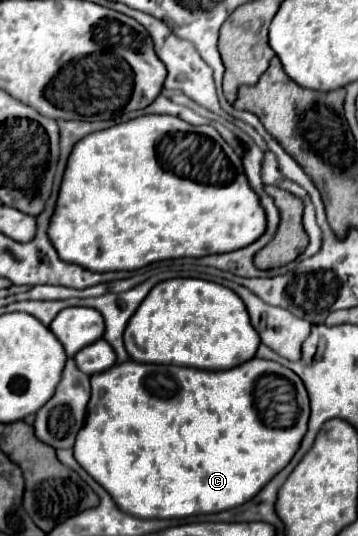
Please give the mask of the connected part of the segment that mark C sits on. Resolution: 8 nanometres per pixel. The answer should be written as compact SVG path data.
M252 358L232 370L220 370L220 372L186 368L186 366L140 364L134 360L126 360L122 364L114 364L110 370L104 370L102 374L92 376L92 396L88 402L86 422L76 436L74 458L114 498L114 502L118 502L118 508L124 510L126 514L132 514L132 512L154 514L154 516L134 514L138 518L186 518L186 516L196 516L196 514L212 514L212 512L222 512L222 510L244 504L254 494L258 494L290 462L290 458L300 446L302 436L306 434L308 416L310 416L310 404L308 404L308 394L302 380L292 370L272 360Z

